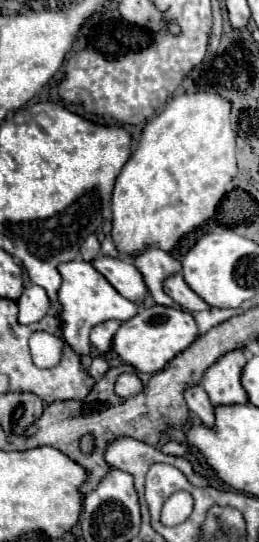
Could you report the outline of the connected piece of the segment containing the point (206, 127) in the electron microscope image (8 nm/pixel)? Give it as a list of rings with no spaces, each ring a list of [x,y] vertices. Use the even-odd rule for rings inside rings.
[[[198,91],[170,99],[166,107],[144,125],[134,153],[116,179],[112,195],[112,237],[118,251],[124,255],[136,255],[146,247],[170,251],[180,237],[212,219],[238,171],[234,139],[236,133],[230,123],[230,103],[222,95]]]

